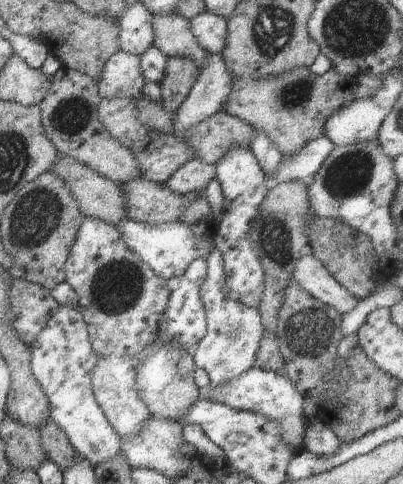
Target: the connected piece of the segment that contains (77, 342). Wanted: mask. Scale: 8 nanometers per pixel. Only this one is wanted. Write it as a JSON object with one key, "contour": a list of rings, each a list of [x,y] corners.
{"contour":[[[59,306],[30,347],[30,370],[48,398],[50,419],[66,433],[75,452],[86,458],[92,468],[122,456],[121,438],[108,422],[92,388],[93,370],[99,358],[92,350],[87,324],[76,307]]]}

